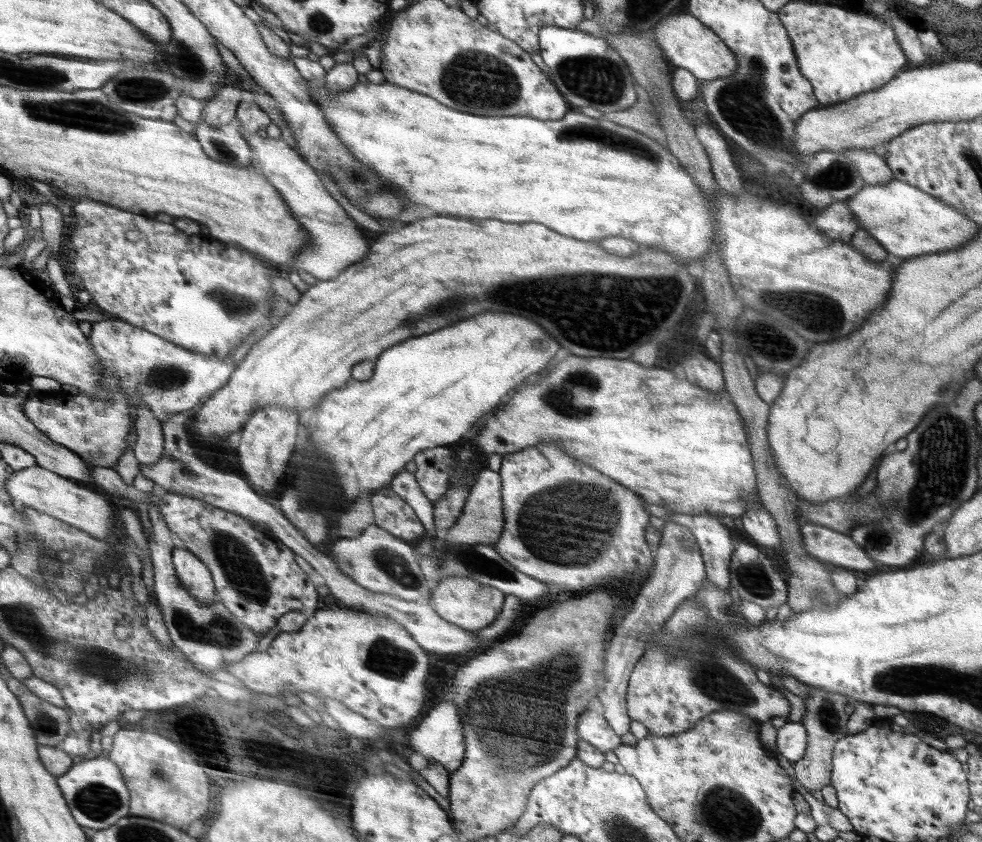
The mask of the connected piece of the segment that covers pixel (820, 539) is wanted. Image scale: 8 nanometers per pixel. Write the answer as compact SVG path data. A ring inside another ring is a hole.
M806 524L801 527L802 541L810 556L830 566L846 570L874 570L876 563L861 545L848 534L820 524Z

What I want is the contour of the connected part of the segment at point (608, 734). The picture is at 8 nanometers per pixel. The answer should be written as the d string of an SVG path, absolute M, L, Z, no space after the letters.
M596 712L580 714L580 720L576 722L576 732L582 740L588 741L594 748L606 753L614 750L621 741L619 734L610 728L604 717Z

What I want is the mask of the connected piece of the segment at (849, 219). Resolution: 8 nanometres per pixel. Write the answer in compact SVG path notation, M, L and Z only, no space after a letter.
M842 200L822 209L822 214L816 218L814 226L826 236L834 240L850 241L852 235L859 229L858 220L848 208L847 201Z

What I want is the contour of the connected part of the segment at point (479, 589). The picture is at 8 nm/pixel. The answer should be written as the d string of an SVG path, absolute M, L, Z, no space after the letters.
M458 576L438 579L430 600L432 607L444 620L472 632L481 631L488 624L492 624L498 612L502 610L502 602L505 602L504 594L497 588L484 586L477 580L458 578Z

